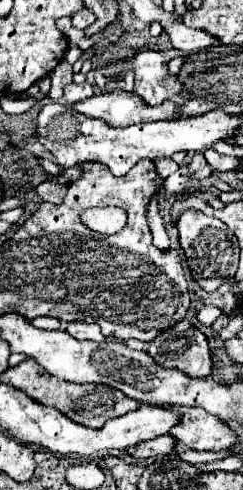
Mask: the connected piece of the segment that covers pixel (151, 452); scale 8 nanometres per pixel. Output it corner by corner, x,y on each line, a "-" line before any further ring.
164,434
164,436
152,438
148,442
134,444
130,448
126,448
126,452
136,460
144,460
144,458
156,458
156,456
170,454
174,450
174,446
176,446
176,440
172,440
172,436
168,436
168,434

